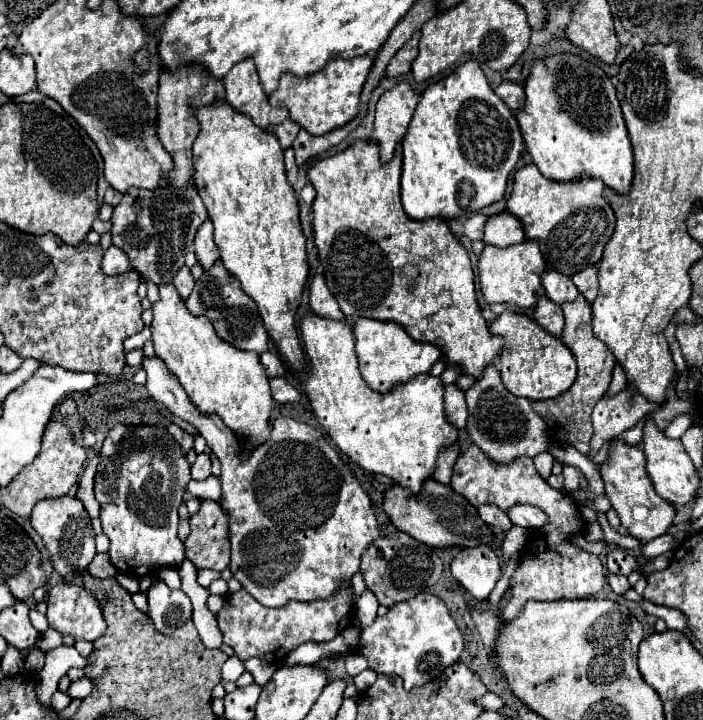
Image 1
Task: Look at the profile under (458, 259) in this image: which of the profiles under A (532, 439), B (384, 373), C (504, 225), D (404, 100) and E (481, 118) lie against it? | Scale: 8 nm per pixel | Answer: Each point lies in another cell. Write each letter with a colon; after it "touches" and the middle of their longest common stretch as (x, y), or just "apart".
A: touches (484, 368)
B: touches (405, 330)
C: apart
D: touches (379, 152)
E: touches (400, 194)

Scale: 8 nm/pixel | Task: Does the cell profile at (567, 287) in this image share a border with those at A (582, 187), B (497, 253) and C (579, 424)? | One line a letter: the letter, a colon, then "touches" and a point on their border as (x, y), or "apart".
A: touches (559, 272)
B: touches (541, 281)
C: touches (570, 300)

